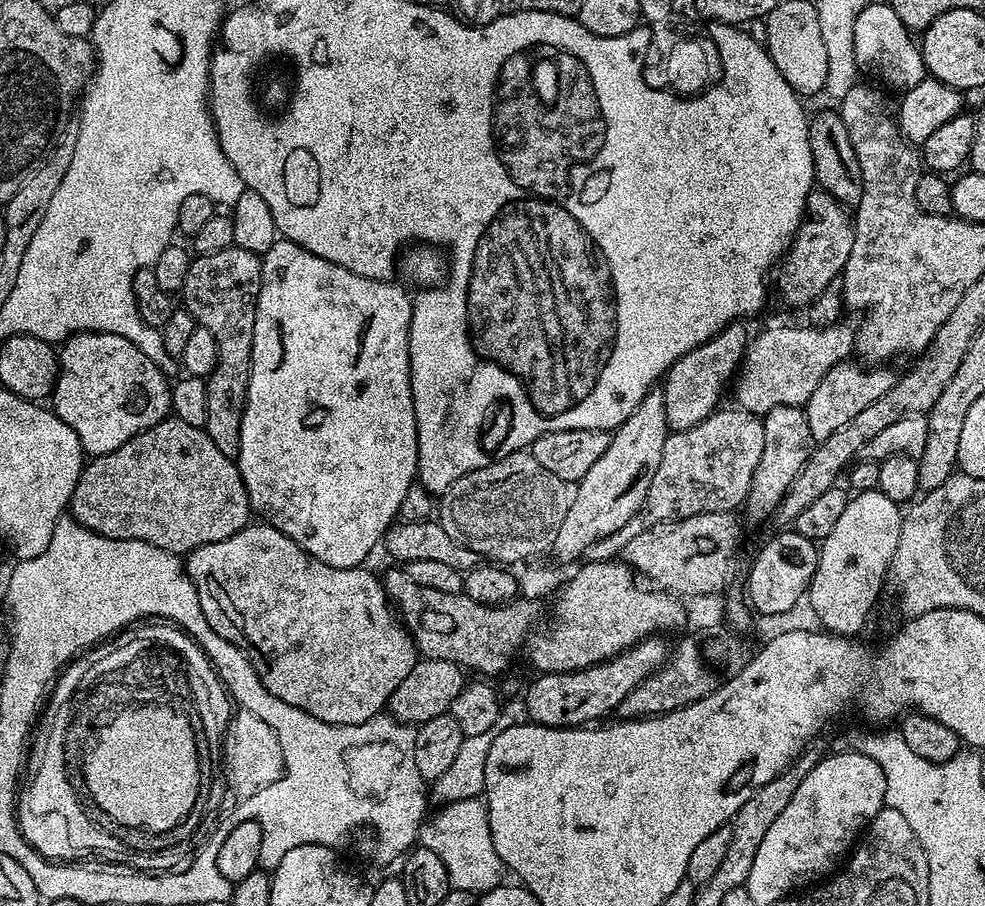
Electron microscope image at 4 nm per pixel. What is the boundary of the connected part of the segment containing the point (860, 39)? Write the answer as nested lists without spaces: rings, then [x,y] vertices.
[[[869,2],[862,14],[858,14],[858,22],[854,22],[854,58],[861,73],[865,77],[873,76],[868,78],[888,90],[907,90],[918,86],[918,82],[926,79],[926,69],[919,43],[915,39],[912,41],[912,36],[913,33],[904,25],[902,18],[894,14],[891,3]]]

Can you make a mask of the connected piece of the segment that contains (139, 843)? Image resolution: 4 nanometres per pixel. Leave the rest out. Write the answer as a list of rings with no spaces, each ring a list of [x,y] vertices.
[[[153,622],[140,624],[127,634],[117,635],[111,642],[101,643],[85,651],[59,673],[38,720],[40,761],[36,764],[36,773],[28,789],[25,792],[23,789],[18,796],[20,833],[40,855],[53,862],[72,862],[83,857],[80,856],[83,852],[97,852],[104,856],[100,858],[105,861],[126,864],[137,870],[172,870],[183,865],[195,853],[202,833],[209,827],[208,820],[212,820],[218,812],[217,808],[208,808],[208,800],[220,795],[216,793],[216,780],[212,780],[212,764],[208,764],[208,744],[204,744],[204,732],[196,728],[196,708],[192,708],[192,692],[188,692],[188,680],[192,680],[192,676],[176,672],[176,664],[196,664],[196,660],[203,656],[204,653],[187,632],[168,622]]]

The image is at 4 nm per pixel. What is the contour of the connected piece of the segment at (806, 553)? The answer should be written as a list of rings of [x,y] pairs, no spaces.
[[[780,530],[777,536],[770,537],[761,546],[760,553],[753,558],[752,569],[748,572],[747,591],[750,593],[755,611],[764,616],[784,616],[799,600],[801,603],[805,599],[808,587],[812,585],[819,557],[817,541],[802,538],[802,534],[794,530]]]

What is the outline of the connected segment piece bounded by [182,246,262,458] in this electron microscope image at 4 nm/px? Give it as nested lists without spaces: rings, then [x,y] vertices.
[[[238,247],[218,250],[218,254],[197,255],[182,289],[182,304],[199,327],[210,330],[216,343],[216,365],[206,378],[206,426],[204,431],[222,450],[235,457],[240,449],[240,427],[248,393],[248,379],[254,346],[256,299],[260,293],[261,257]]]

